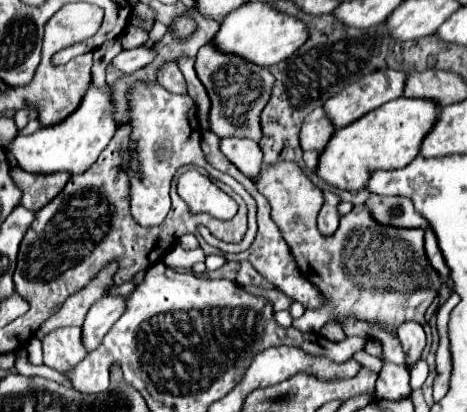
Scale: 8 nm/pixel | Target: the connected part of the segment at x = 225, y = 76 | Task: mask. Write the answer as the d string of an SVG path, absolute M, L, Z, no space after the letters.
M206 43L198 55L196 55L196 73L202 85L208 91L210 97L210 129L218 137L246 137L256 143L262 139L262 123L260 115L264 107L270 101L272 87L274 87L274 75L266 67L258 67L254 63L248 63L240 57L224 55L216 51L210 43Z

